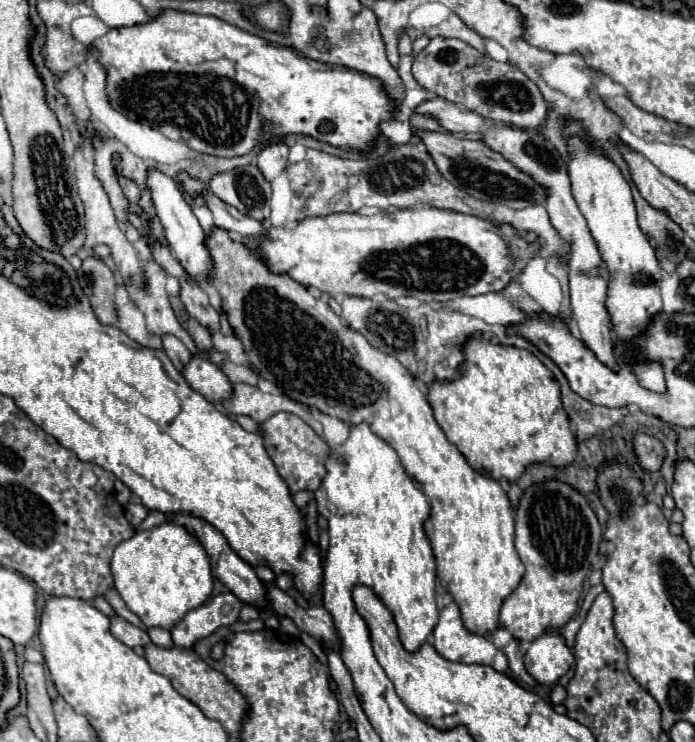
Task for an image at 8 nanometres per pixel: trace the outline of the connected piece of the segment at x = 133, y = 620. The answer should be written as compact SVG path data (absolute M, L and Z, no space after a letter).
M114 588L109 590L109 592L107 592L104 597L109 602L109 604L111 604L117 615L124 618L131 624L140 627L145 631L147 630L147 627L143 625L139 617L127 608L125 602Z

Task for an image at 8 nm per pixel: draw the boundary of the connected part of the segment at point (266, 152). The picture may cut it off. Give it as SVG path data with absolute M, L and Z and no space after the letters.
M281 142L269 144L259 152L257 168L261 170L267 182L273 182L287 168L287 154L289 154L289 148Z

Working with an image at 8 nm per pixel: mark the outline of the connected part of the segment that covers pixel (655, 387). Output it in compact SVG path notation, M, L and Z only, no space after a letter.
M653 360L633 362L633 374L635 374L635 378L639 380L639 384L641 384L643 388L653 390L653 392L657 392L657 394L667 392L661 362L653 362Z

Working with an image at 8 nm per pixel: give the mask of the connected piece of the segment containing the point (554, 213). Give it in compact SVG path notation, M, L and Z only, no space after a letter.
M433 96L427 102L419 104L415 108L415 112L429 114L429 116L437 118L439 124L443 128L447 128L449 132L453 132L453 134L457 134L457 132L485 134L487 136L485 144L489 148L503 154L507 160L517 164L517 168L521 168L523 172L529 172L529 176L533 176L537 180L537 184L547 188L549 198L545 202L545 208L549 212L551 224L559 232L559 236L565 242L571 244L571 256L569 256L571 310L573 310L573 318L577 320L577 326L581 330L581 340L597 356L599 362L603 362L607 368L617 372L621 368L621 362L619 362L619 356L615 352L615 342L613 342L613 336L611 336L611 320L609 320L609 312L605 308L607 272L603 268L603 260L599 256L595 240L593 240L593 236L591 236L591 232L587 228L587 222L581 216L581 212L579 212L579 208L577 208L577 204L573 200L571 184L569 184L569 176L565 172L563 156L545 140L545 136L541 136L535 130L519 130L519 128L511 130L511 128L505 128L505 124L489 124L479 114L475 114L471 110L461 110L461 106L451 104L451 102L443 100L443 98L439 98L439 96Z

